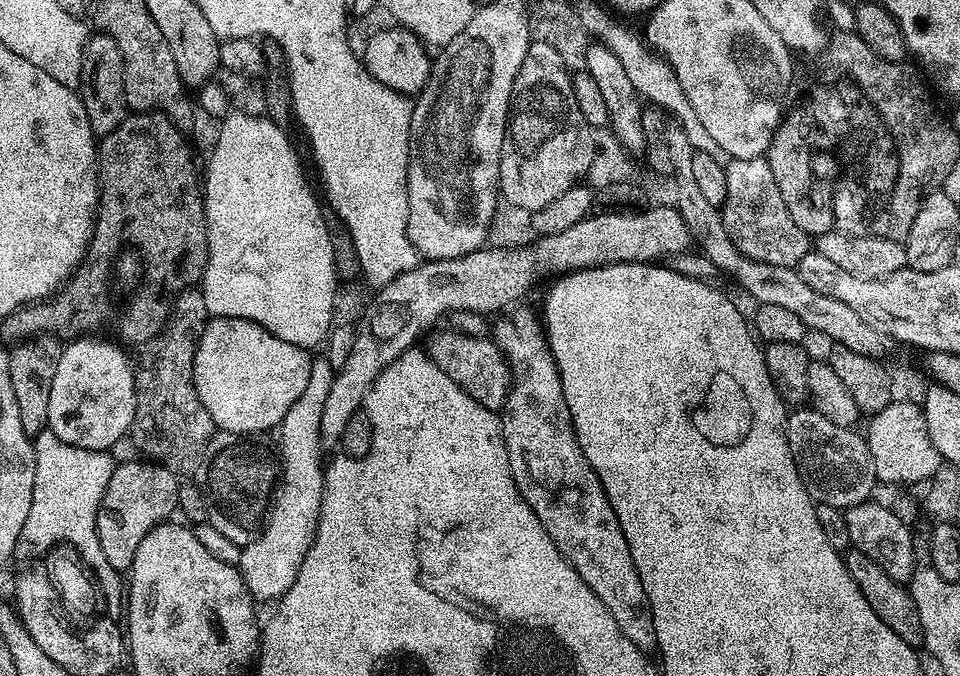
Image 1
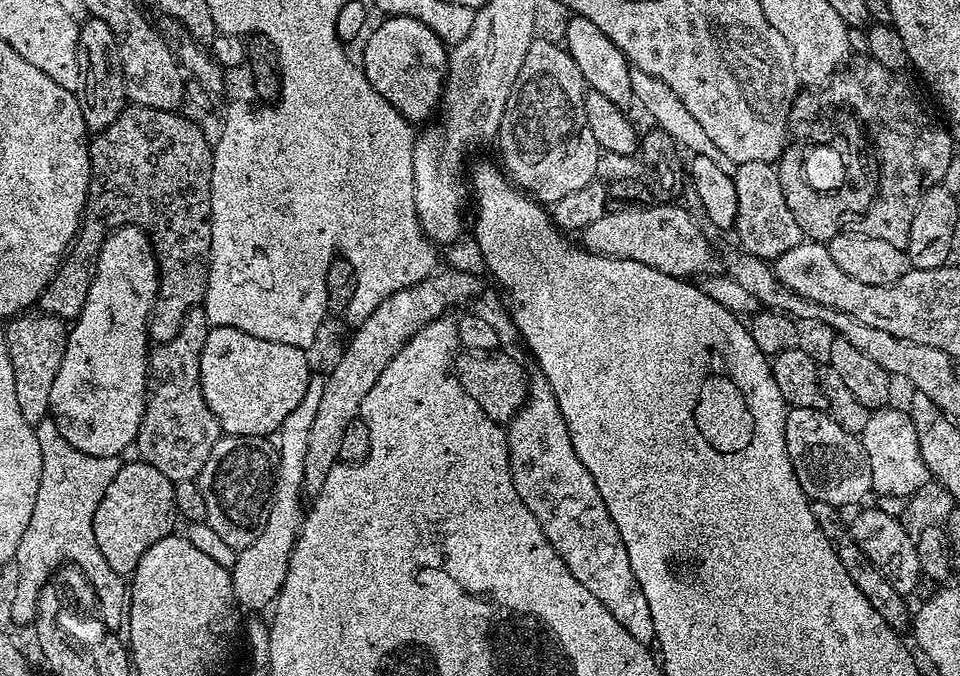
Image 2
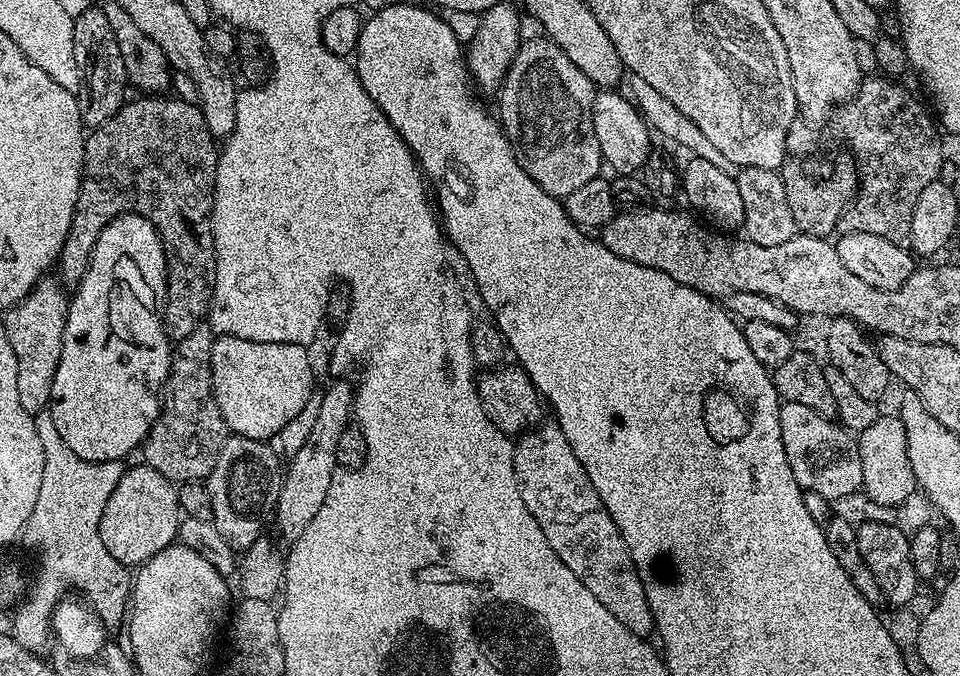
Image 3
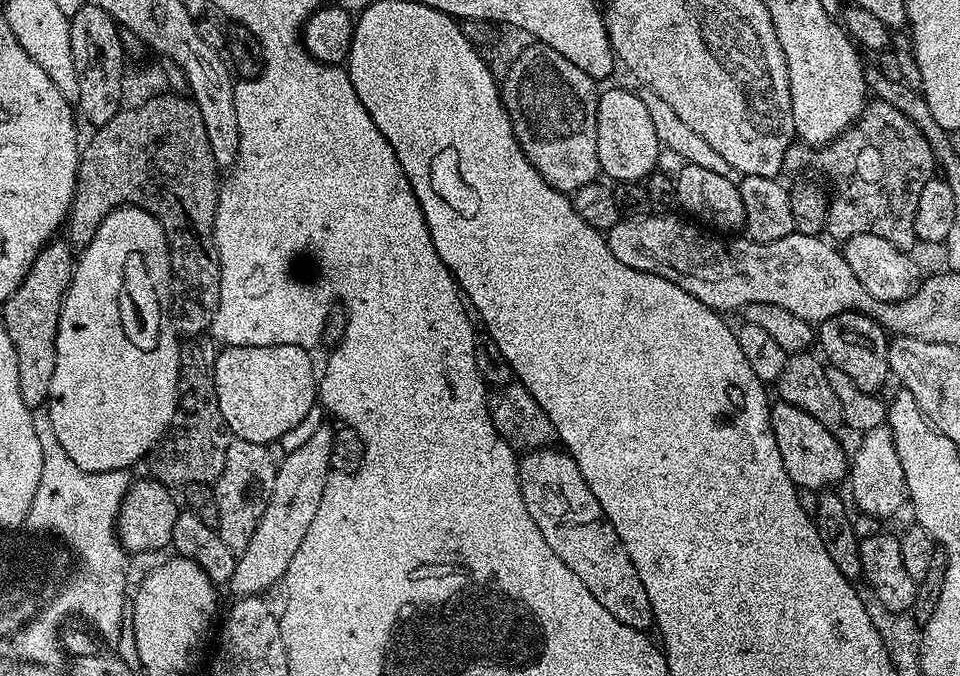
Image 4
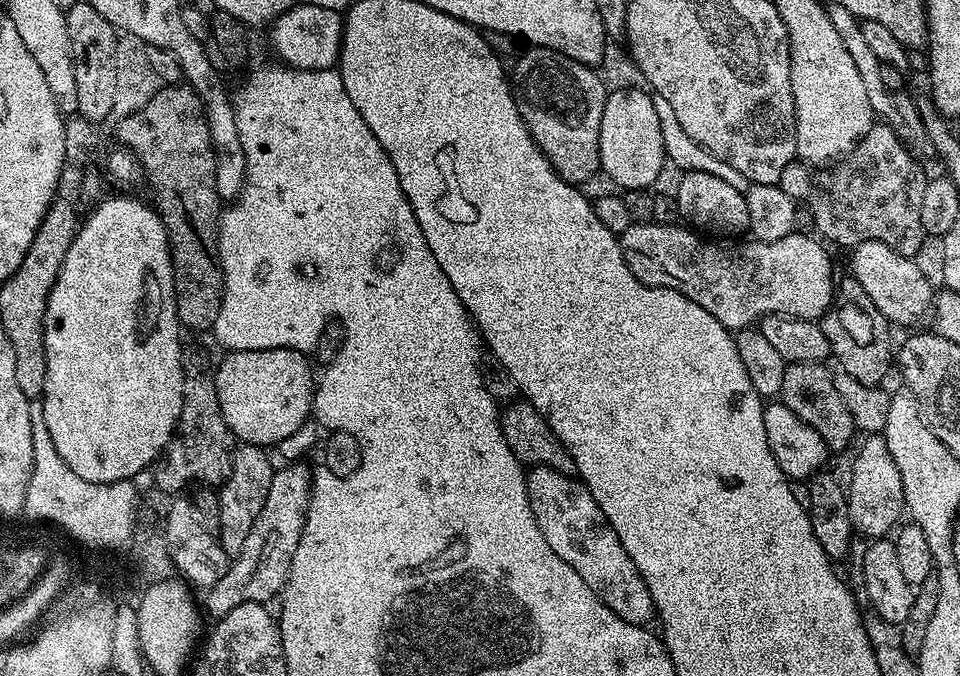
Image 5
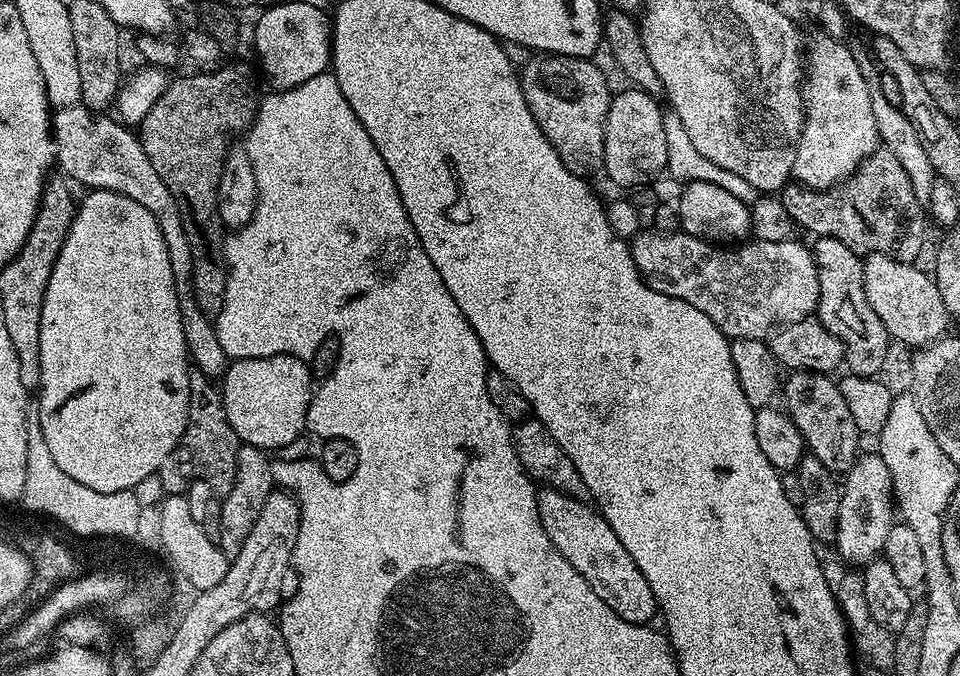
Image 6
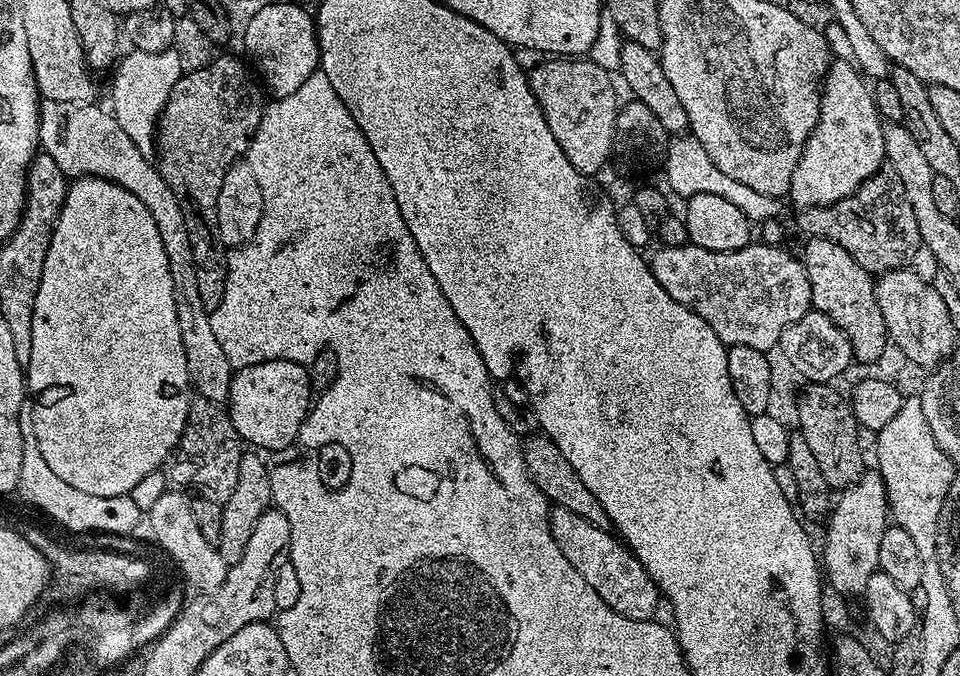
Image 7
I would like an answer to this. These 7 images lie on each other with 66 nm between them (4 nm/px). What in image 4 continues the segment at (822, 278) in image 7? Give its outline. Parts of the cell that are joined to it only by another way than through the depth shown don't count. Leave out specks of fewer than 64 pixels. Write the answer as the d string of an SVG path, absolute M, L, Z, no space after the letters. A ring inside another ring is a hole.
M843 312L834 314L834 318L822 320L818 325L818 348L823 359L831 367L842 370L842 374L850 377L850 382L858 386L858 390L879 393L880 387L890 380L888 367L889 333L884 327L867 316L865 312Z

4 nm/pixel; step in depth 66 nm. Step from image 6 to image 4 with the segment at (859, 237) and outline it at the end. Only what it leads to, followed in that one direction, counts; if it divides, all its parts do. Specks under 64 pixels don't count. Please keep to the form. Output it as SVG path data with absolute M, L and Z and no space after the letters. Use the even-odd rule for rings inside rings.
M876 98L865 103L860 119L831 144L813 150L792 143L786 150L784 172L813 168L816 172L824 171L836 183L836 193L830 196L826 229L833 241L843 242L854 234L878 234L878 238L886 238L898 250L911 253L918 244L914 230L918 198L922 186L933 179L932 171L936 168L932 144L924 133L925 129L906 114Z

